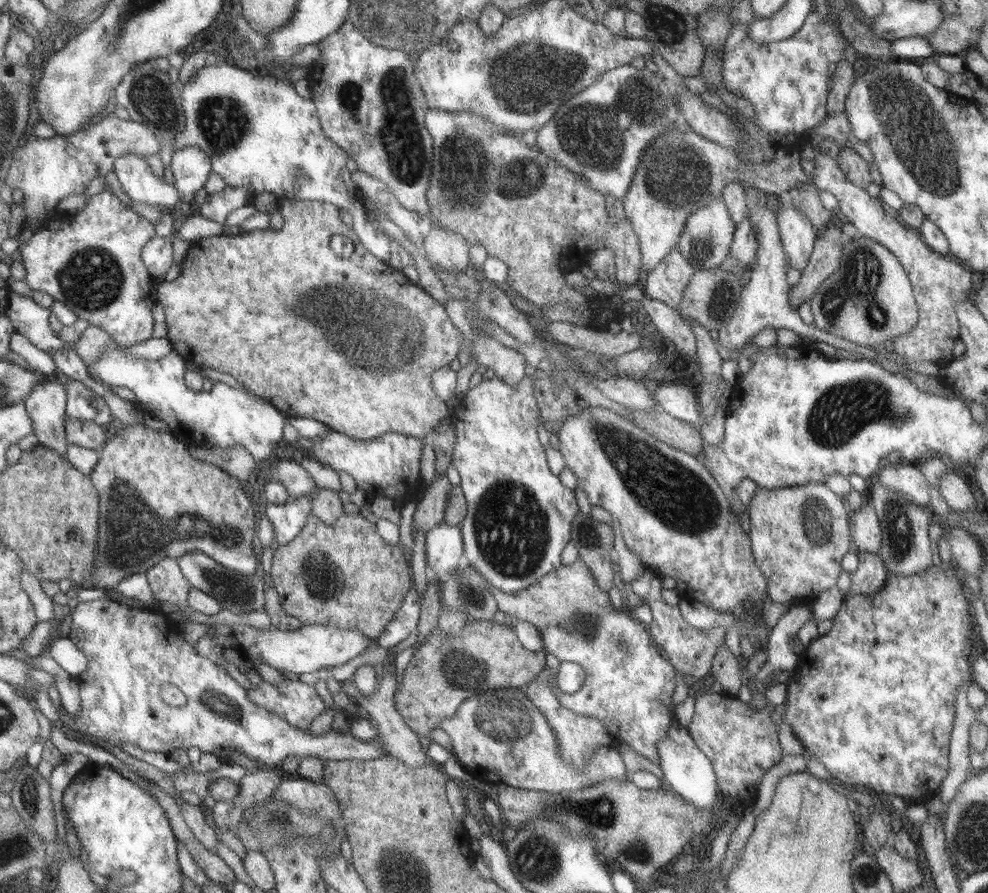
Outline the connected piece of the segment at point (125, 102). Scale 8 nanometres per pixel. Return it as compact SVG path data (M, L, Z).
M152 61L138 64L116 89L116 96L118 106L126 108L134 122L148 126L157 135L161 144L158 156L166 167L171 164L174 135L184 130L185 112L182 105L181 86L173 84L168 74L164 78L164 74L166 72L160 72Z

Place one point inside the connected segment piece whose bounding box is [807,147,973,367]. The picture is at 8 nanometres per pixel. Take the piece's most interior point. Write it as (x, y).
(939, 281)

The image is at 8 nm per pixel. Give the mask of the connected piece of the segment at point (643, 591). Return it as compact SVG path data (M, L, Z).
M648 570L638 579L630 582L632 590L643 598L644 604L651 608L653 619L649 628L650 636L653 636L653 639L662 645L674 668L678 669L678 672L688 674L691 682L709 676L712 659L720 646L725 644L724 638L728 628L715 626L704 630L690 626L682 616L678 605L665 600L664 589L660 585L662 579L661 575Z

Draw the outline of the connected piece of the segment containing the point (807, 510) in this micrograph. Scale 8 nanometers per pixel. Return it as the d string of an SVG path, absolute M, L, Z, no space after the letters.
M824 483L774 490L758 488L746 510L746 527L754 561L766 579L772 602L799 600L809 606L815 598L838 582L842 558L850 550L848 510L842 498Z

